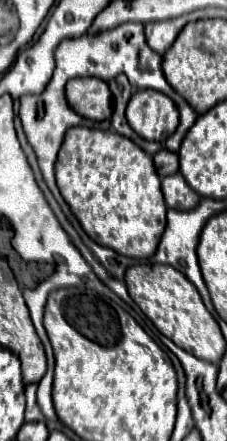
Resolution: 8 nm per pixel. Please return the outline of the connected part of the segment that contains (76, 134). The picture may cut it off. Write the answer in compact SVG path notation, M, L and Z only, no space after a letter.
M71 127L65 133L57 163L55 163L57 187L71 207L73 215L81 223L83 231L99 245L113 249L119 255L133 259L149 259L159 243L165 229L165 201L161 193L161 183L151 165L151 157L139 149L131 139L119 137L115 131L101 131L89 127Z

